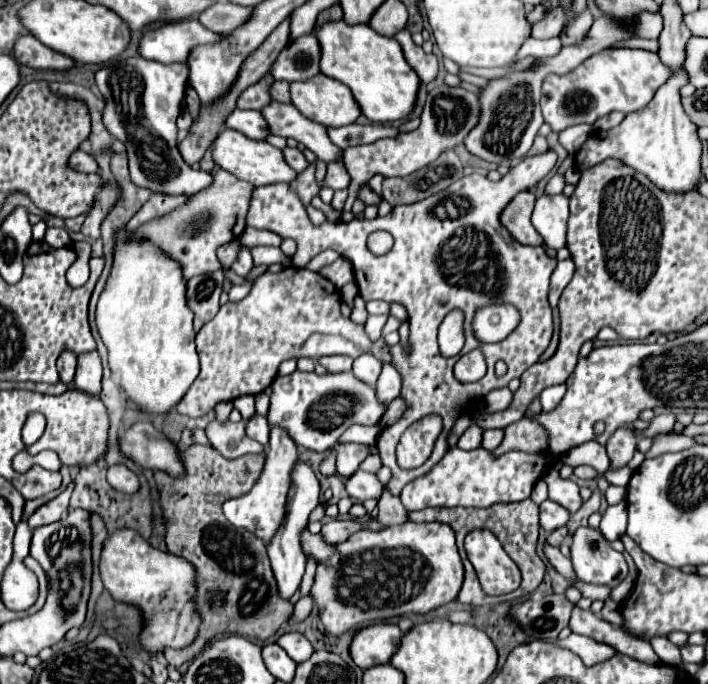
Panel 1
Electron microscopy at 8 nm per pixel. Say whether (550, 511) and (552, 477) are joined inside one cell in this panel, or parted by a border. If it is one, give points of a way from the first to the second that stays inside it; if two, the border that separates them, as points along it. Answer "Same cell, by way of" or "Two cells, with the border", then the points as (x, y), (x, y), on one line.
Two cells, with the border (549, 499), (551, 501), (556, 501), (557, 503), (559, 503), (559, 505), (565, 507), (565, 509), (568, 509), (572, 514)

